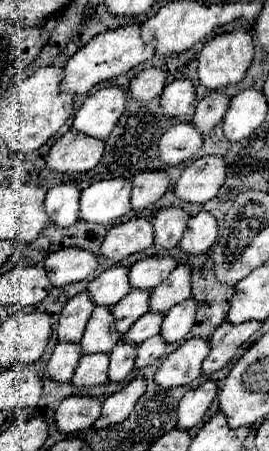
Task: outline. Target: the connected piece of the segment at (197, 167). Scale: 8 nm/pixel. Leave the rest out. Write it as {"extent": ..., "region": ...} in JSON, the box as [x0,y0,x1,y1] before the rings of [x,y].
{"extent":[175,155,225,205],"region":[[[217,155],[195,159],[187,165],[175,183],[177,199],[187,205],[205,205],[211,201],[225,179],[225,161]]]}

